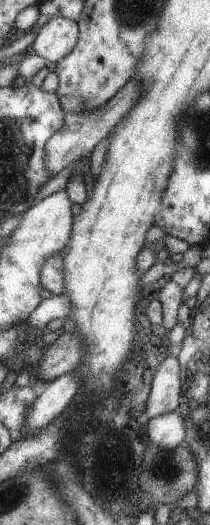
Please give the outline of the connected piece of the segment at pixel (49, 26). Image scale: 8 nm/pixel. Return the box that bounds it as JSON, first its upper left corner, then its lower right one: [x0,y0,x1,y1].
[29,18,79,62]

